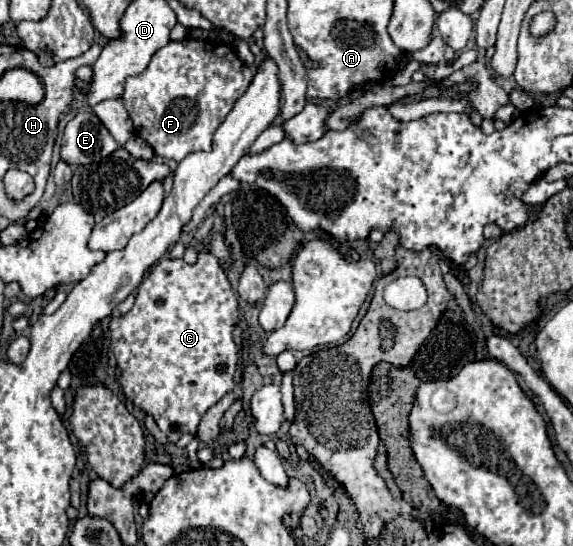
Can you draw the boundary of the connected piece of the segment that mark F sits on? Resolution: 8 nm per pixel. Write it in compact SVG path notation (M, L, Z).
M186 37L182 41L170 41L166 47L158 49L154 53L150 65L146 67L146 71L142 71L136 77L128 77L122 101L124 101L128 115L134 121L136 135L142 137L144 141L148 141L156 155L174 159L180 163L192 151L210 151L212 135L214 135L218 123L222 123L222 119L226 119L226 115L234 107L236 99L240 99L244 95L250 81L252 81L250 67L238 59L238 55L230 43L212 39L212 47L210 47L202 39Z

